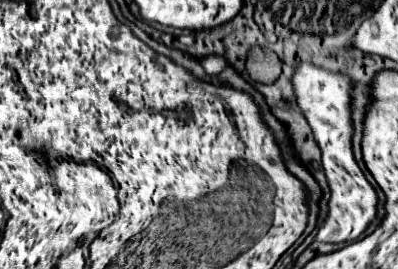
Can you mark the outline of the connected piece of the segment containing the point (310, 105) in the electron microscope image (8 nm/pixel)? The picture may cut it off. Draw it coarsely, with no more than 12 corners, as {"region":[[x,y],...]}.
{"region":[[302,61],[292,87],[322,149],[316,241],[356,241],[376,191],[352,151],[352,79]]}

